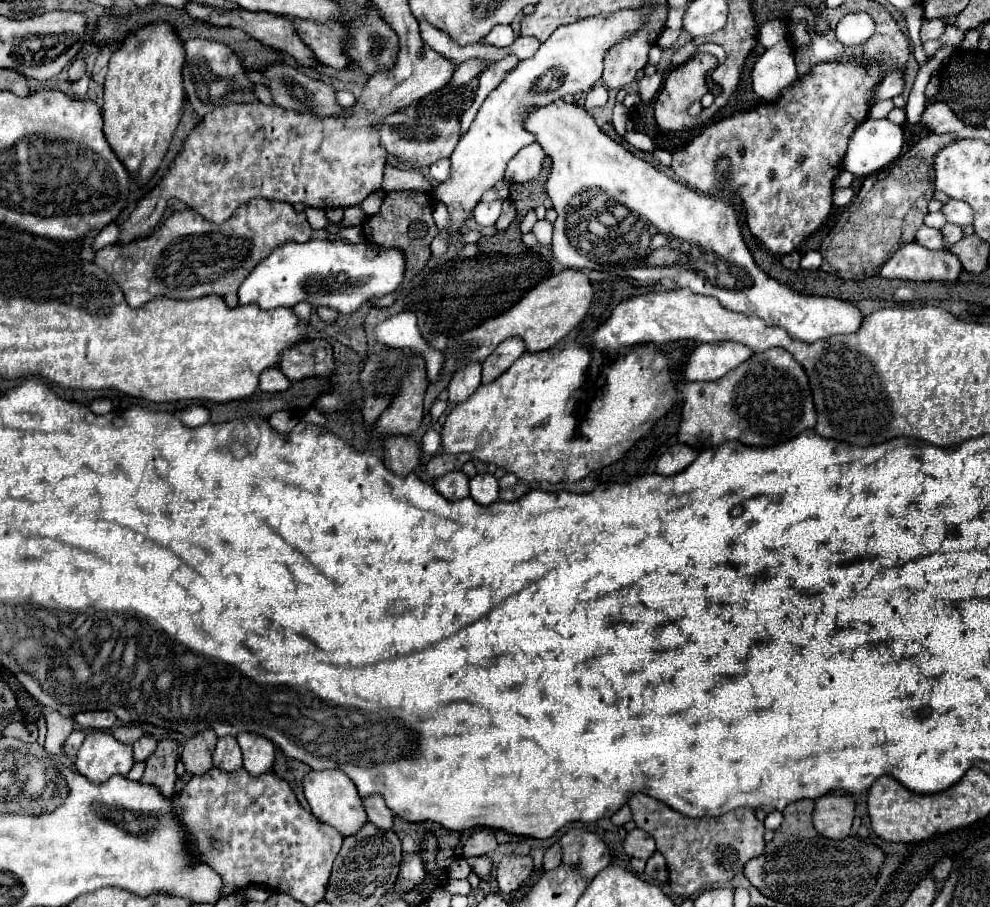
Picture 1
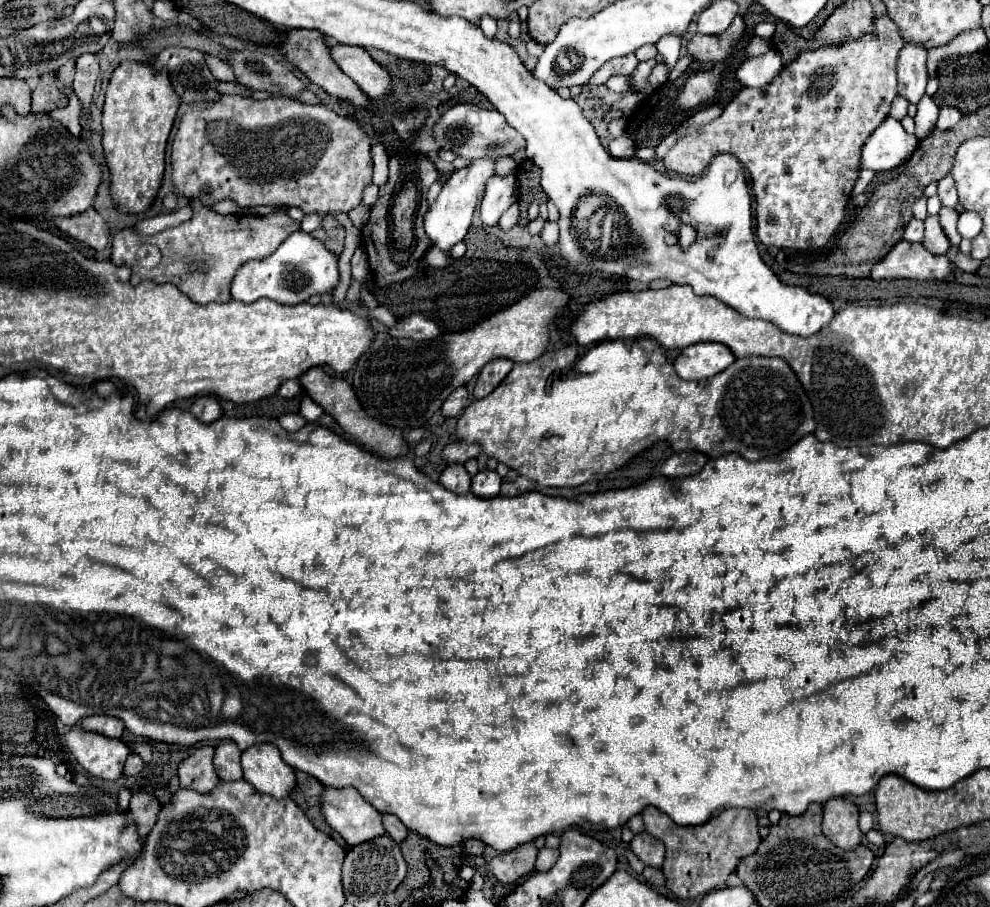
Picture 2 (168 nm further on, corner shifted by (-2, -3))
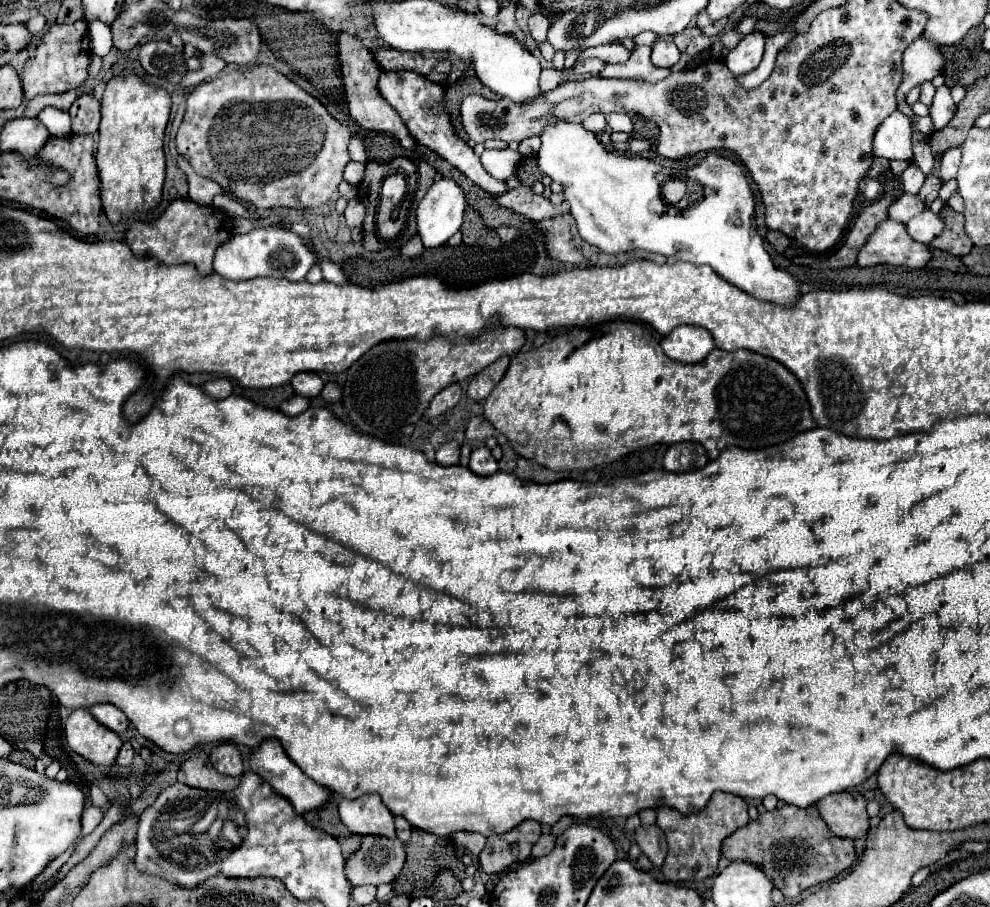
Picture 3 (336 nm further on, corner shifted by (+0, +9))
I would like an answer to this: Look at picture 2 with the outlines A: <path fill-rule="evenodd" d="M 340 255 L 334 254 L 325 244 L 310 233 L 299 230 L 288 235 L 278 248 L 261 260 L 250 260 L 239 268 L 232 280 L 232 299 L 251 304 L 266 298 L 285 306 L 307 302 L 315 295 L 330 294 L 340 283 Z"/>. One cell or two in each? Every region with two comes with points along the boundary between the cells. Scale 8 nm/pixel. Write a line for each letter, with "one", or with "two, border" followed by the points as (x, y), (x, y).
A: one

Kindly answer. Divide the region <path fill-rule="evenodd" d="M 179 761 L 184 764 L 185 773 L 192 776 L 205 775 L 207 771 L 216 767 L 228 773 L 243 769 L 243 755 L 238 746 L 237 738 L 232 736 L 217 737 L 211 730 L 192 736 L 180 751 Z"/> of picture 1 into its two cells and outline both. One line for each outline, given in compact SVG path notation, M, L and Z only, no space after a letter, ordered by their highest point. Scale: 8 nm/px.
M211 730L203 731L189 738L179 756L179 761L184 764L185 773L199 776L213 769L213 754L217 741L217 735Z
M219 737L213 754L213 767L228 773L243 769L243 755L237 738Z

